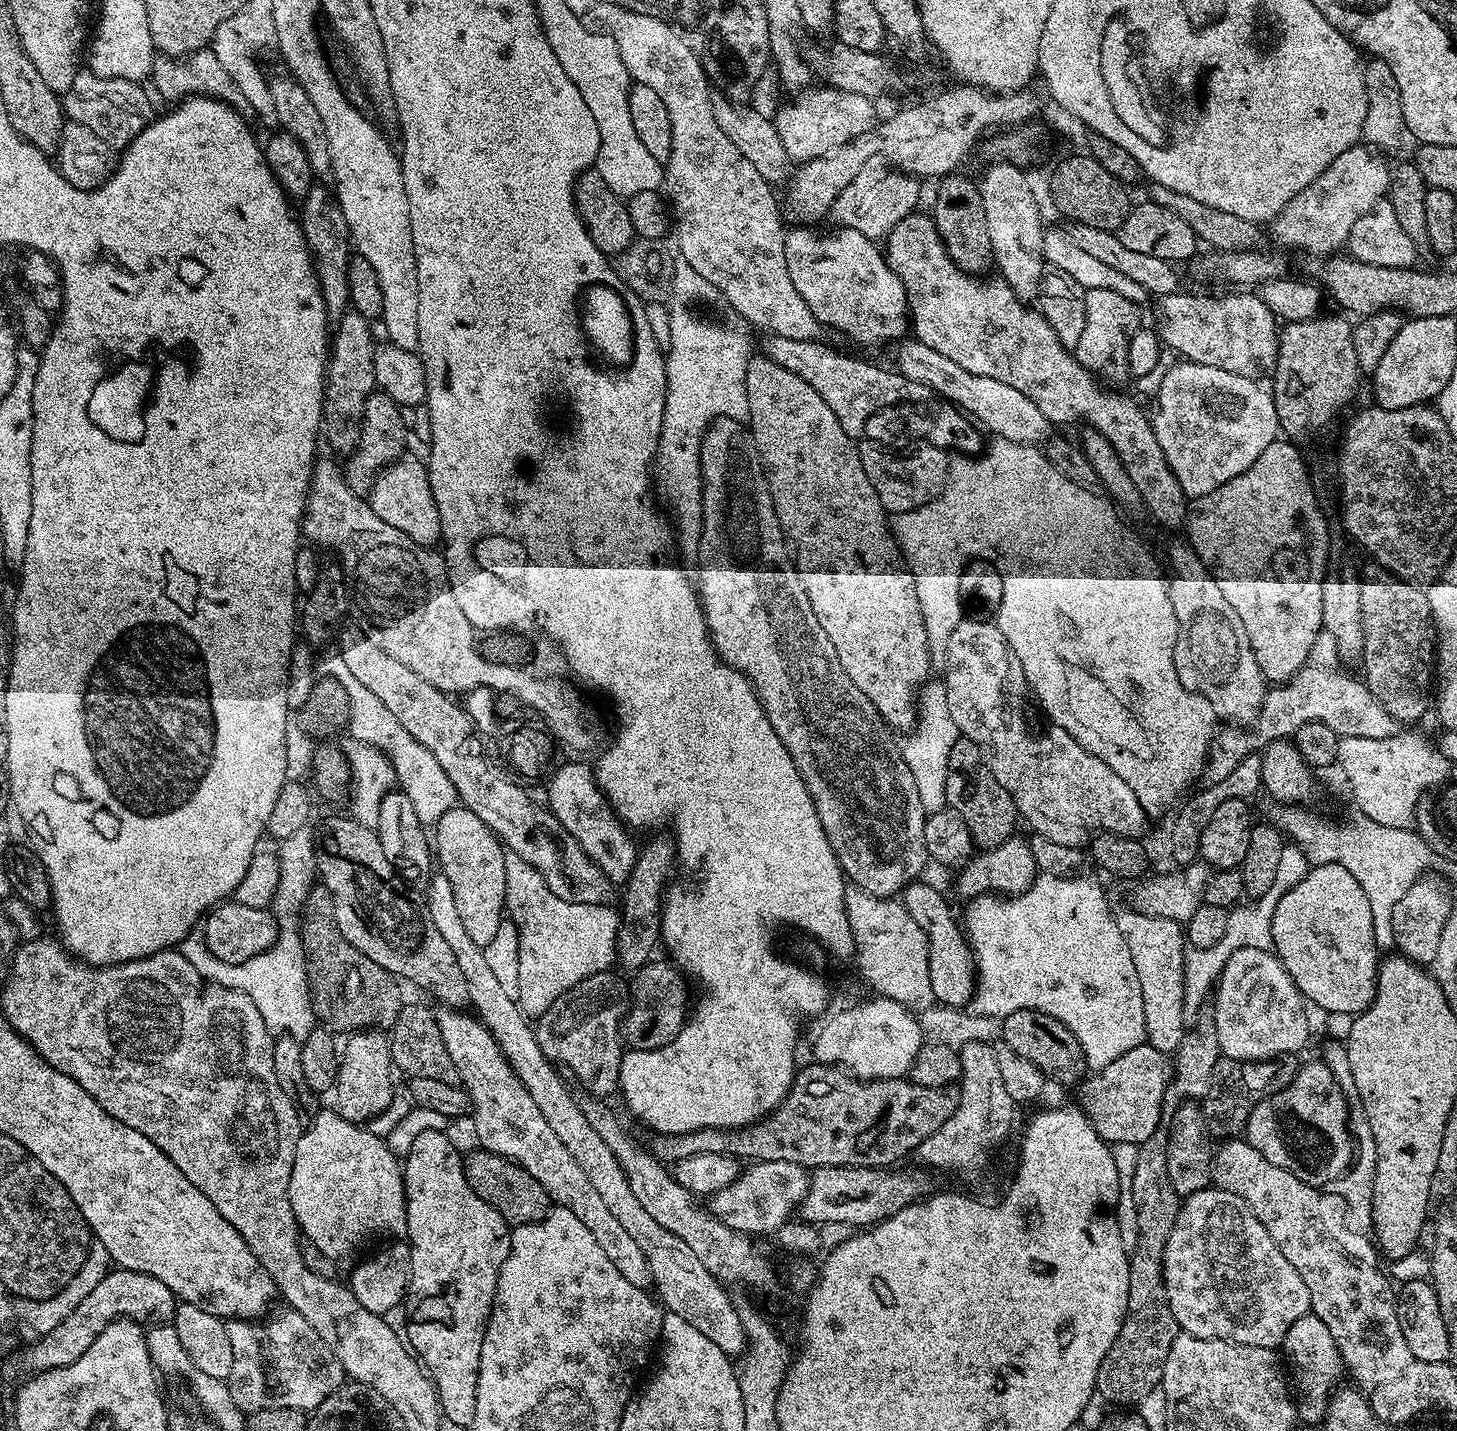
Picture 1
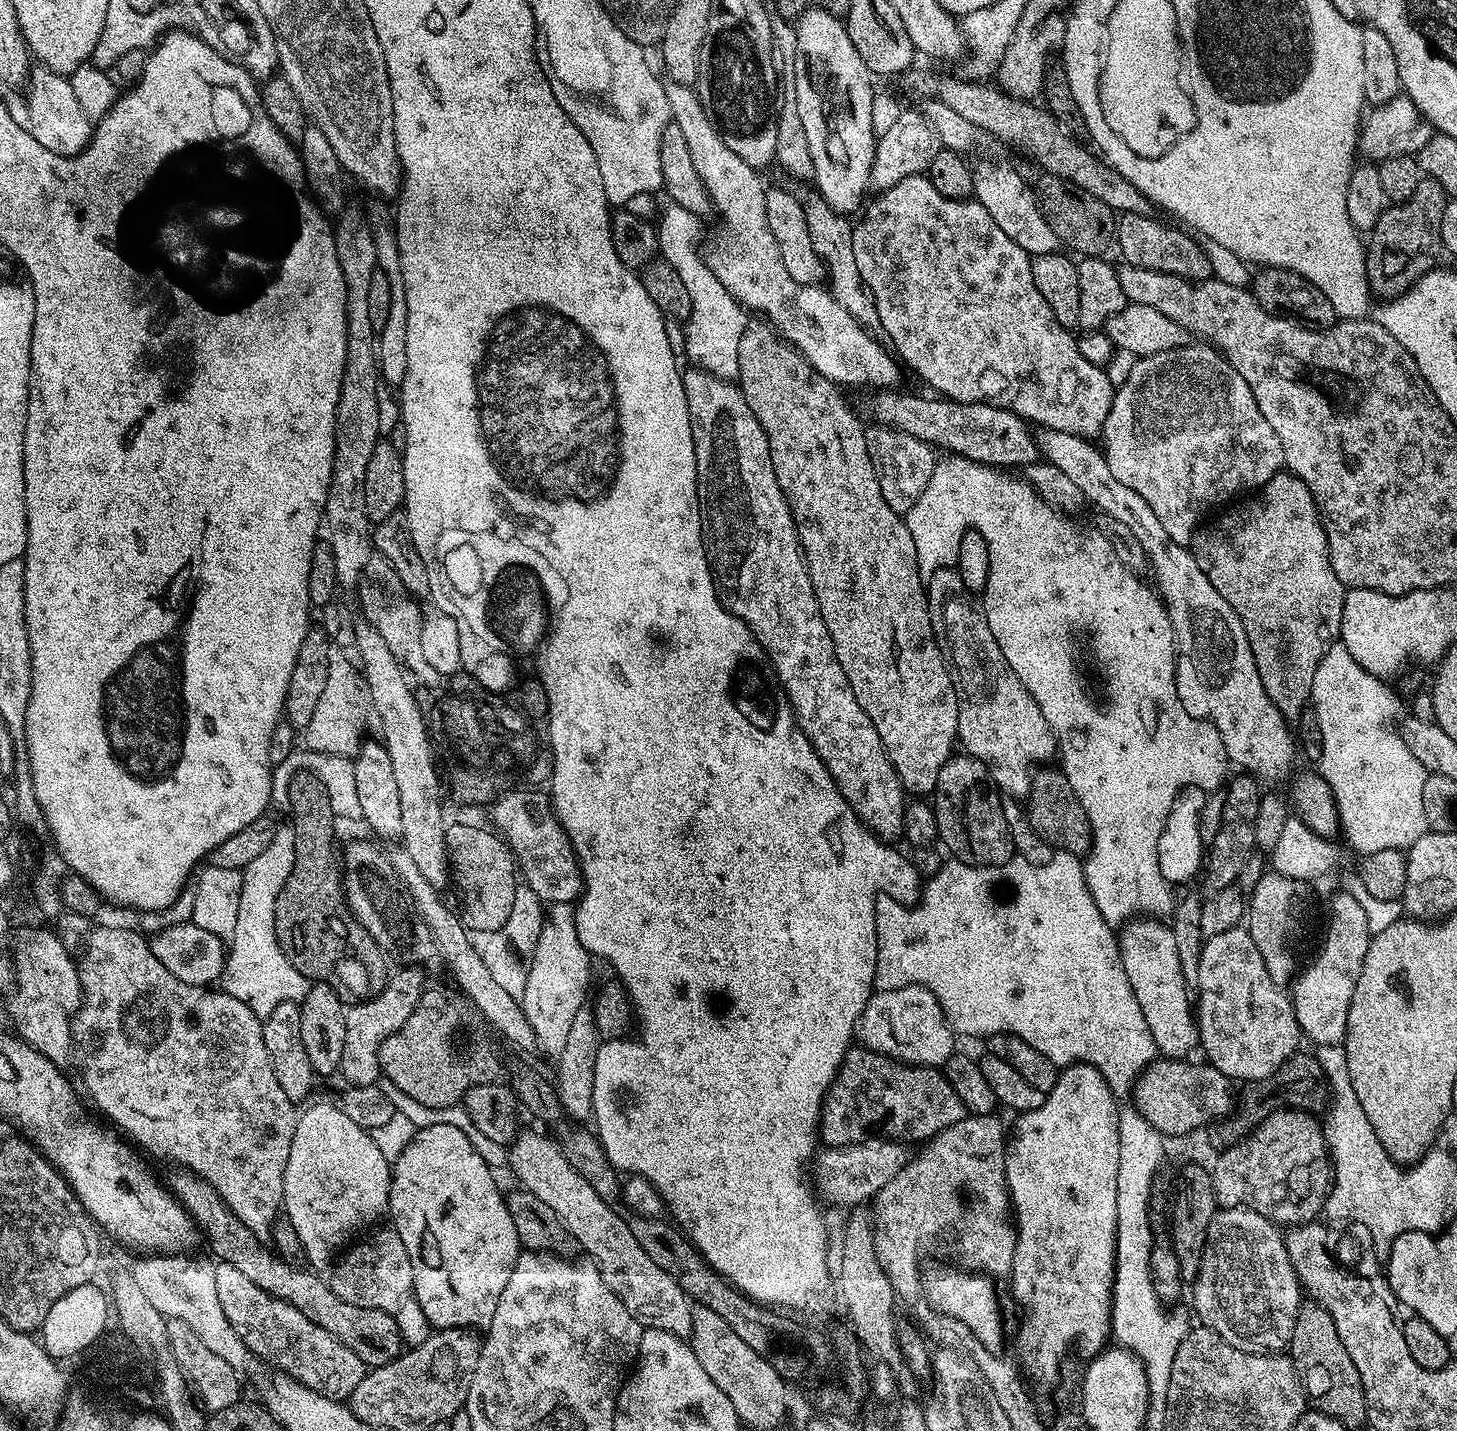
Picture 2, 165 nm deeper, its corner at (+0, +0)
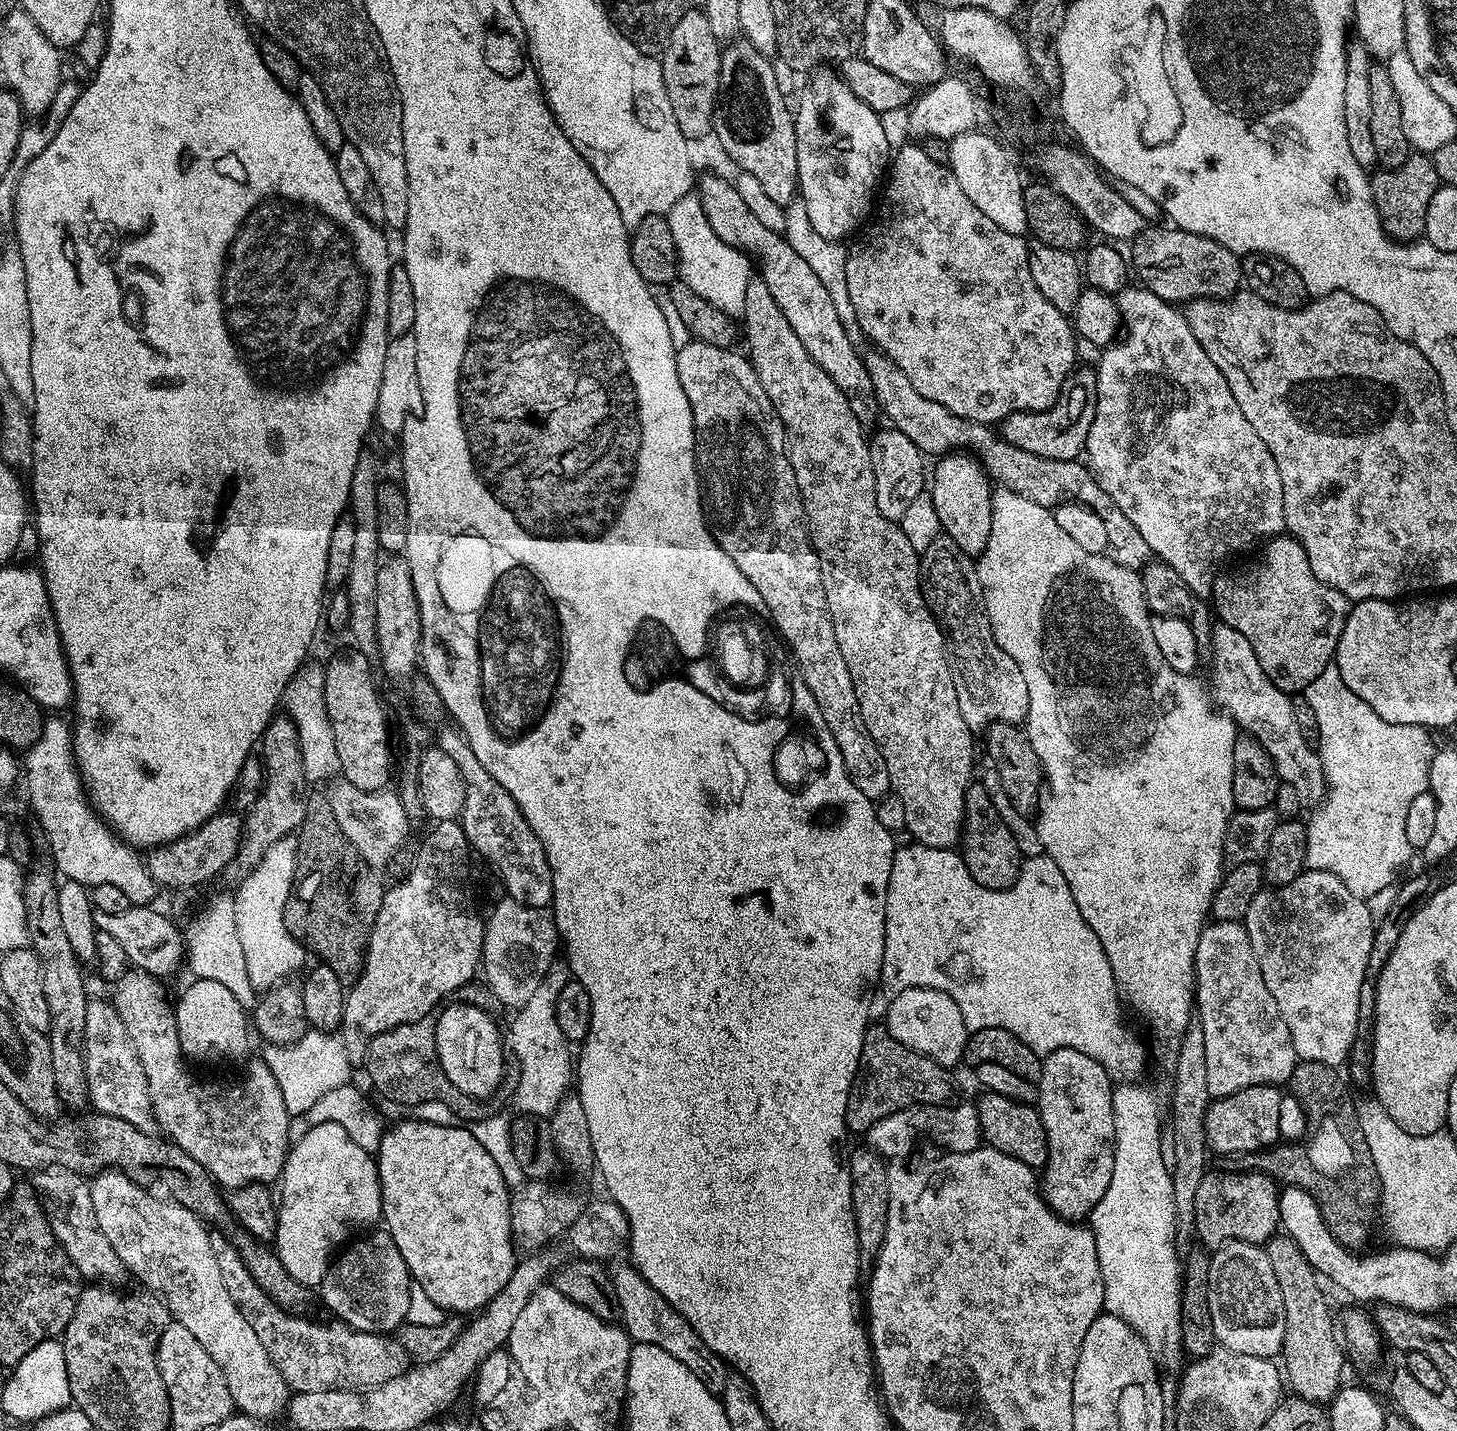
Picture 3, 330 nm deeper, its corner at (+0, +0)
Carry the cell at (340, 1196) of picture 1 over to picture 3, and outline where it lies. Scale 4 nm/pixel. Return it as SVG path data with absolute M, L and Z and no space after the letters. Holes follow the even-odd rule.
M322 1122L299 1136L289 1147L278 1187L280 1192L278 1188L274 1241L276 1257L280 1259L282 1266L286 1266L286 1274L290 1274L294 1282L303 1284L309 1290L319 1289L326 1270L332 1264L334 1253L349 1239L347 1236L359 1228L368 1228L375 1220L377 1223L381 1219L380 1175L373 1153L354 1142L338 1122Z

